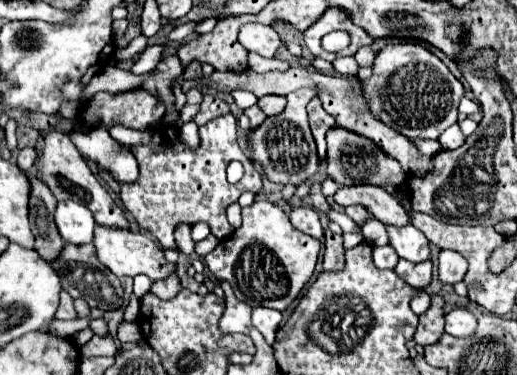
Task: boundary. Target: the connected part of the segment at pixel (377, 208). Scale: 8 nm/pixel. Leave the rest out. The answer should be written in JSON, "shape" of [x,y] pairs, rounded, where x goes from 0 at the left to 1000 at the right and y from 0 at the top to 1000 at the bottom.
{"shape":[[[683,493],[683,499],[660,499],[644,520],[648,541],[675,552],[687,541],[698,541],[702,552],[714,552],[714,563],[737,589],[752,600],[787,600],[791,579],[776,541],[752,520],[741,499],[721,499],[721,493]]]}

